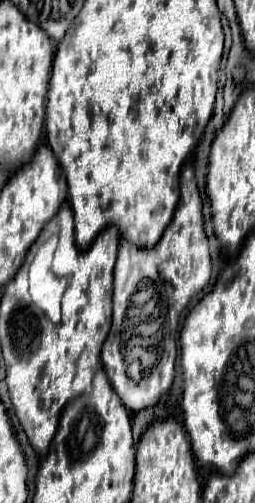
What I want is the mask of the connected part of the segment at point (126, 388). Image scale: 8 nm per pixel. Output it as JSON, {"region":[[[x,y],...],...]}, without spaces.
{"region":[[[184,164],[180,174],[180,202],[174,212],[174,220],[166,228],[158,246],[152,250],[144,250],[136,248],[130,242],[120,242],[118,248],[118,260],[114,268],[114,318],[110,334],[102,346],[100,358],[110,384],[114,386],[116,394],[120,396],[124,408],[130,414],[156,406],[160,398],[170,390],[174,382],[174,364],[178,356],[176,334],[180,326],[180,316],[186,310],[186,306],[208,286],[210,272],[212,272],[210,250],[208,250],[208,238],[204,234],[202,202],[194,180],[194,168],[192,164]]]}

